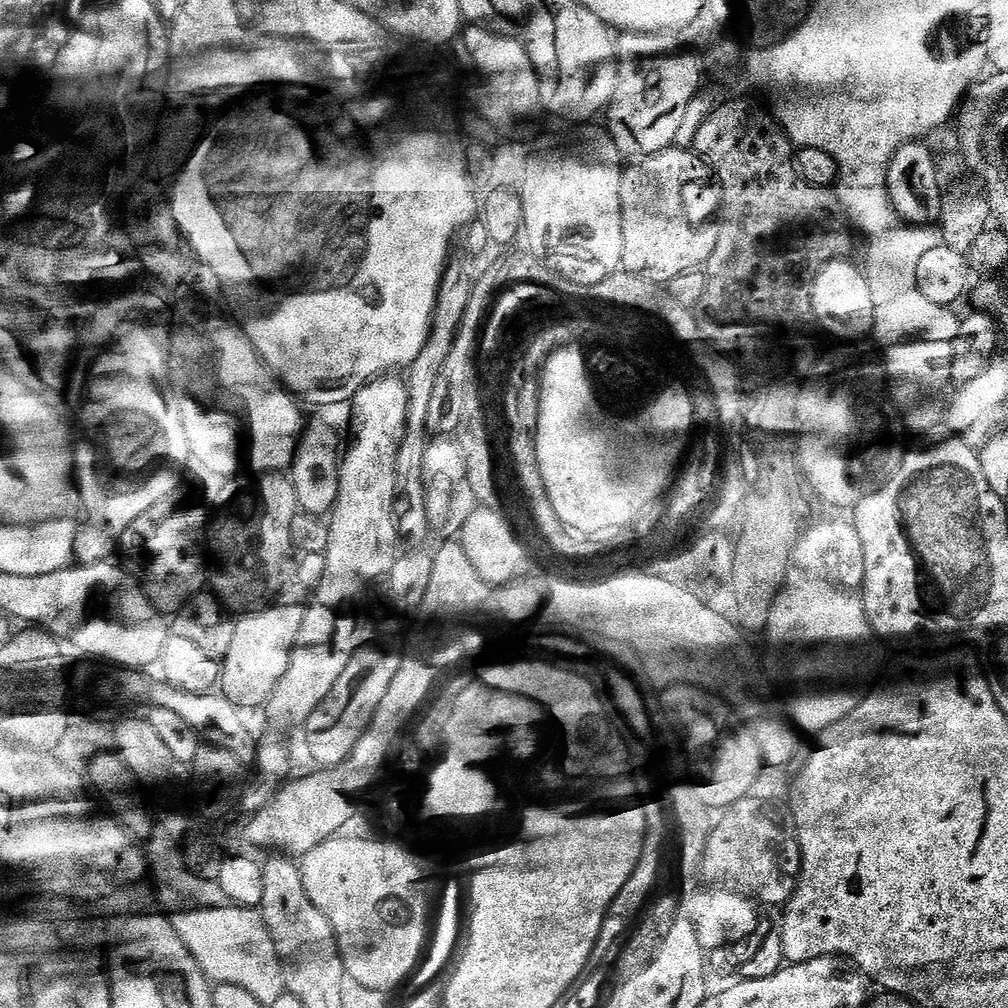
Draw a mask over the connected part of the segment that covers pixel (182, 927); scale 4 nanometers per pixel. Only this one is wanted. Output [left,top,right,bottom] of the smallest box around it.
[170,906,285,1006]

